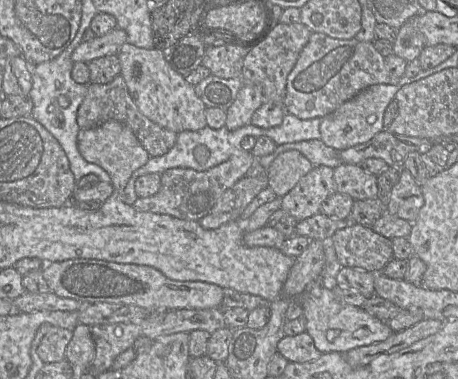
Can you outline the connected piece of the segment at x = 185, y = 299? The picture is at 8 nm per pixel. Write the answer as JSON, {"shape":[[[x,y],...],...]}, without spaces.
{"shape":[[[78,258],[45,263],[41,271],[48,286],[56,295],[82,303],[127,304],[149,311],[168,311],[220,308],[224,297],[224,290],[217,285],[200,281],[173,280],[146,265]]]}

